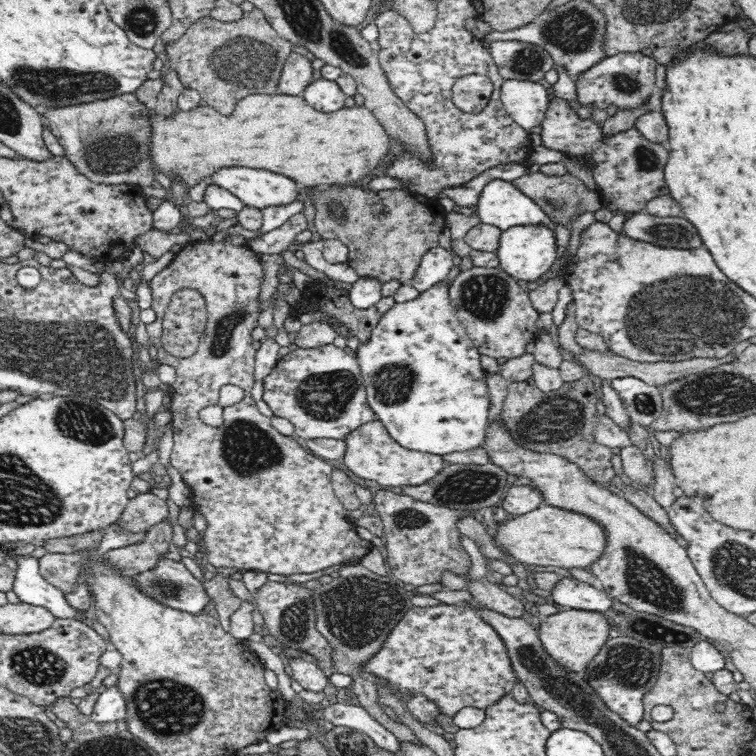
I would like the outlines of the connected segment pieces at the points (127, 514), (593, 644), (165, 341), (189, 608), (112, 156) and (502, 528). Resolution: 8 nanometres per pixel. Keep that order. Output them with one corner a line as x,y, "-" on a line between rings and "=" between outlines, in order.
149,490
138,492
130,498
121,514
121,526
128,532
148,531
152,524
162,522
168,516
168,505
158,494
=
570,608
541,618
537,630
546,653
566,668
566,671
584,674
586,666
598,655
609,639
611,626
603,612
=
193,289
174,292
162,322
162,344
168,354
181,359
192,356
207,324
205,299
=
162,557
152,570
134,579
148,596
170,608
196,615
212,602
202,583
180,561
=
134,93
113,96
106,100
95,100
86,104
65,106
46,111
43,116
48,128
66,151
66,158
74,164
78,173
97,184
132,184
150,188
155,181
155,170
150,161
150,125
142,118
150,114
150,108
140,103
=
542,504
520,516
509,516
490,530
494,544
523,565
586,568
602,554
606,533
596,521
572,511

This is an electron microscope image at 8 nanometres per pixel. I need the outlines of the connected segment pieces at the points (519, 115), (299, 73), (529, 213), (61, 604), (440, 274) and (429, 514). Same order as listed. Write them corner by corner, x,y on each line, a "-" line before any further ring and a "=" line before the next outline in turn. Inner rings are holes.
505,80
501,86
503,107
527,131
542,124
550,97
550,88
539,81
=
291,53
285,60
278,76
277,92
302,96
306,87
312,83
312,78
314,78
310,62
308,58
298,53
=
490,180
476,203
481,223
496,226
503,232
514,226
550,222
541,205
516,188
514,182
=
22,555
18,562
19,567
14,572
12,590
19,598
20,603
45,606
58,619
76,619
76,613
74,613
72,606
66,602
64,593
52,586
40,574
38,559
34,559
30,555
=
438,245
431,248
420,260
414,277
408,284
414,287
419,293
425,292
428,288
438,282
448,279
448,272
452,270
452,256
448,251
=
379,487
373,490
372,501
385,532
387,566
399,582
404,582
408,588
434,584
439,582
444,570
462,576
468,568
471,568
470,558
460,545
461,534
456,527
456,520
460,516
466,516
467,513
478,517
479,513
439,507

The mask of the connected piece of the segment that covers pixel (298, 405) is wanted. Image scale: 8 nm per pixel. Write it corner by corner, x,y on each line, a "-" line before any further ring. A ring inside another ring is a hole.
333,343
311,349
298,347
282,357
263,382
263,399
273,414
289,420
295,433
306,440
345,440
350,433
374,420
375,412
367,401
358,359

